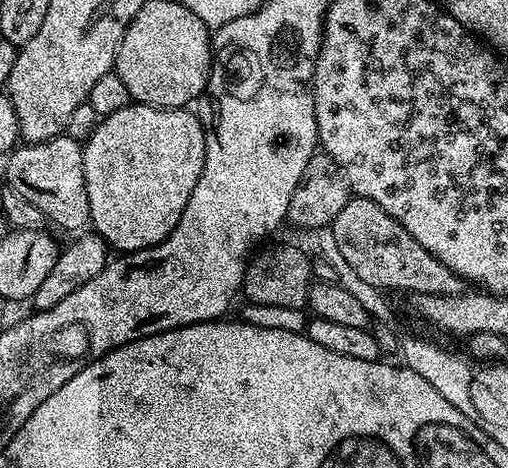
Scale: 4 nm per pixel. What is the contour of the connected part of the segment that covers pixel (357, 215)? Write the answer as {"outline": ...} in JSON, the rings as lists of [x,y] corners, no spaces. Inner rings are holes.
{"outline":[[[353,196],[343,210],[333,220],[331,229],[339,253],[347,263],[363,278],[382,290],[402,288],[406,294],[459,294],[463,291],[463,281],[443,262],[439,262],[430,252],[423,250],[411,234],[387,210],[362,196]]]}

